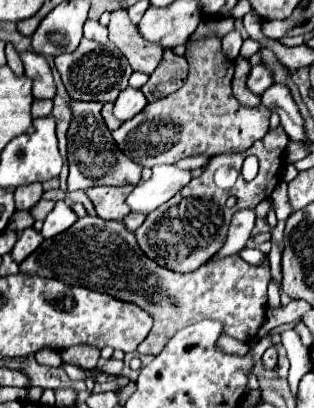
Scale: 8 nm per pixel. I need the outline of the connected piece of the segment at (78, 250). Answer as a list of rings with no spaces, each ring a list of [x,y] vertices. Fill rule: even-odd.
[[[83,217],[77,219],[75,225],[71,225],[65,233],[43,241],[35,249],[35,253],[21,263],[21,271],[37,273],[41,277],[55,277],[63,283],[69,285],[81,285],[89,287],[93,291],[103,291],[115,299],[135,303],[153,317],[153,329],[145,337],[145,341],[137,347],[139,355],[157,355],[163,351],[165,343],[183,327],[197,323],[205,317],[209,319],[221,319],[225,323],[225,335],[235,337],[239,341],[253,341],[259,327],[265,321],[265,307],[267,307],[267,283],[271,279],[271,269],[269,269],[269,259],[265,259],[259,265],[249,265],[241,257],[225,257],[225,259],[215,259],[205,263],[193,273],[175,273],[165,267],[159,267],[155,261],[151,261],[137,245],[135,235],[117,221],[105,221],[101,217]]]

